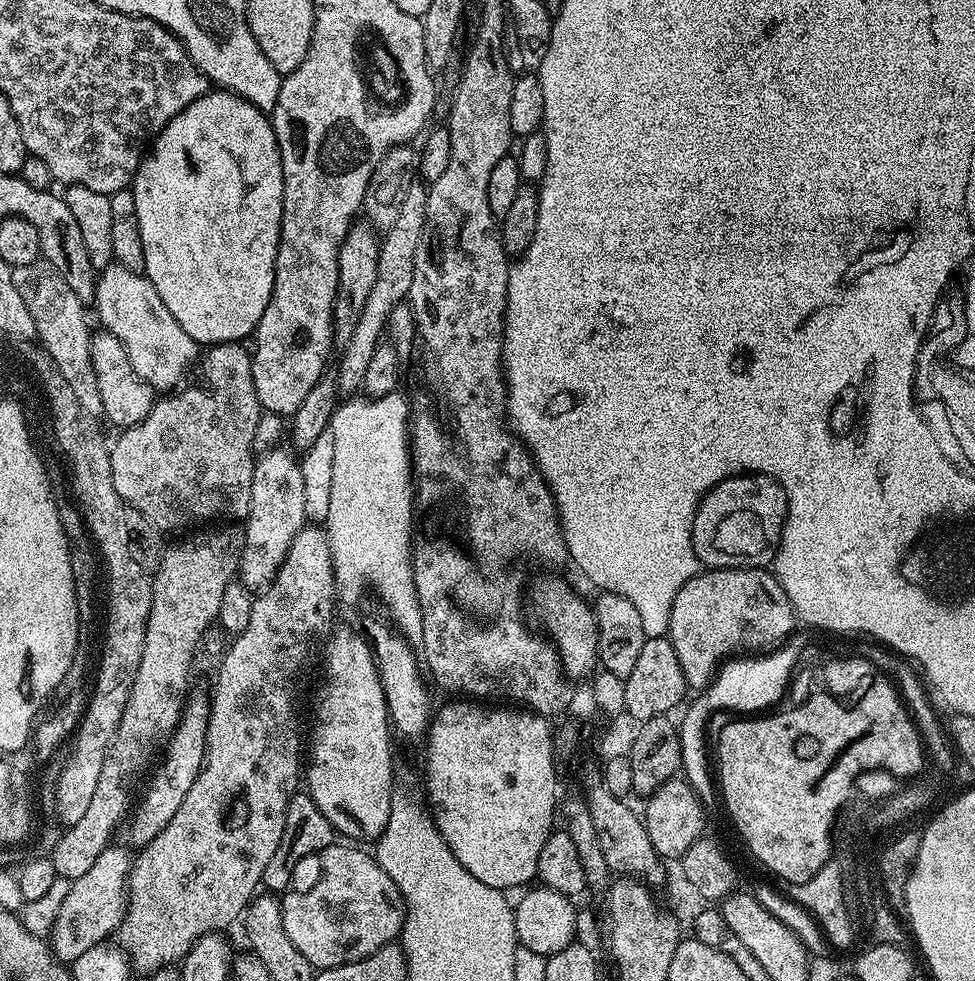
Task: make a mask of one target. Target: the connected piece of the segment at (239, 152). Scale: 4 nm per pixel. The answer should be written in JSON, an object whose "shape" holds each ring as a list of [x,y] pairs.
{"shape":[[[209,90],[186,110],[182,110],[155,137],[150,151],[143,157],[136,169],[136,175],[130,185],[134,194],[134,206],[138,214],[138,226],[142,230],[142,250],[146,250],[144,272],[148,281],[158,290],[158,298],[166,302],[166,310],[174,314],[178,326],[190,334],[200,346],[215,346],[243,341],[243,336],[251,337],[258,322],[266,310],[274,290],[276,273],[276,251],[280,249],[280,223],[284,209],[284,175],[280,165],[280,147],[276,145],[276,135],[272,129],[271,119],[241,96],[234,96],[227,90]]]}

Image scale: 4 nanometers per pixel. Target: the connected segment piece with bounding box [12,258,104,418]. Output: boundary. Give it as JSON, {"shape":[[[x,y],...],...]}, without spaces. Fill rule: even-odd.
{"shape":[[[43,258],[30,266],[12,269],[12,281],[14,286],[18,286],[18,294],[22,294],[22,302],[26,302],[26,310],[30,310],[30,318],[34,318],[36,340],[50,354],[58,370],[62,370],[62,378],[70,382],[74,398],[78,398],[78,406],[82,406],[84,415],[103,417],[102,394],[98,394],[98,382],[90,362],[92,332],[84,317],[86,305],[80,301],[78,294],[74,294],[74,290],[70,290],[70,286],[66,286],[60,271]]]}

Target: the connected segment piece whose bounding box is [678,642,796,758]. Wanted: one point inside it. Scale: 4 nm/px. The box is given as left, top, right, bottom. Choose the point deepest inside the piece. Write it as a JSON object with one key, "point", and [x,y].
{"point":[745,683]}

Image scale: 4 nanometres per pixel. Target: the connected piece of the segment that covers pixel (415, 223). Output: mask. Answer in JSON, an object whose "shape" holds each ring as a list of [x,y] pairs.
{"shape":[[[420,182],[411,183],[409,192],[399,207],[394,226],[383,233],[378,256],[378,278],[374,278],[370,298],[366,298],[366,306],[362,306],[362,314],[358,314],[358,326],[354,326],[354,334],[342,346],[341,352],[344,353],[340,356],[340,368],[335,369],[337,393],[356,394],[363,389],[370,357],[385,335],[388,318],[399,304],[408,299],[410,282],[414,282],[414,258],[418,258],[418,246],[422,242],[422,230],[426,222],[427,201],[425,185]]]}

